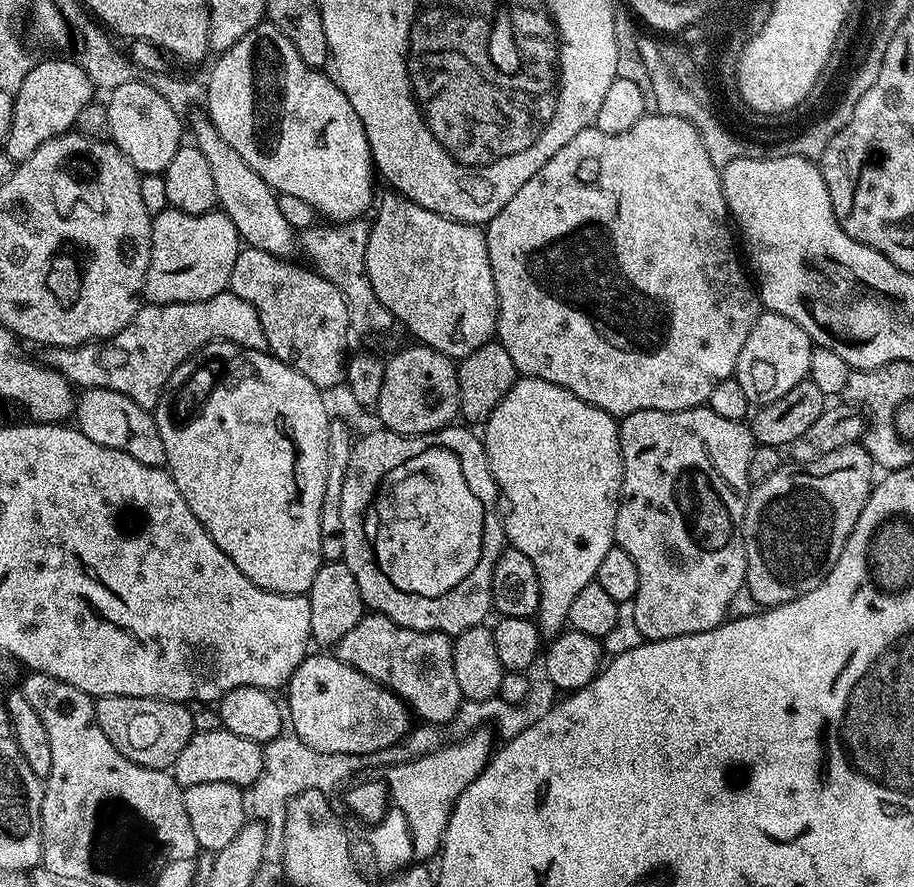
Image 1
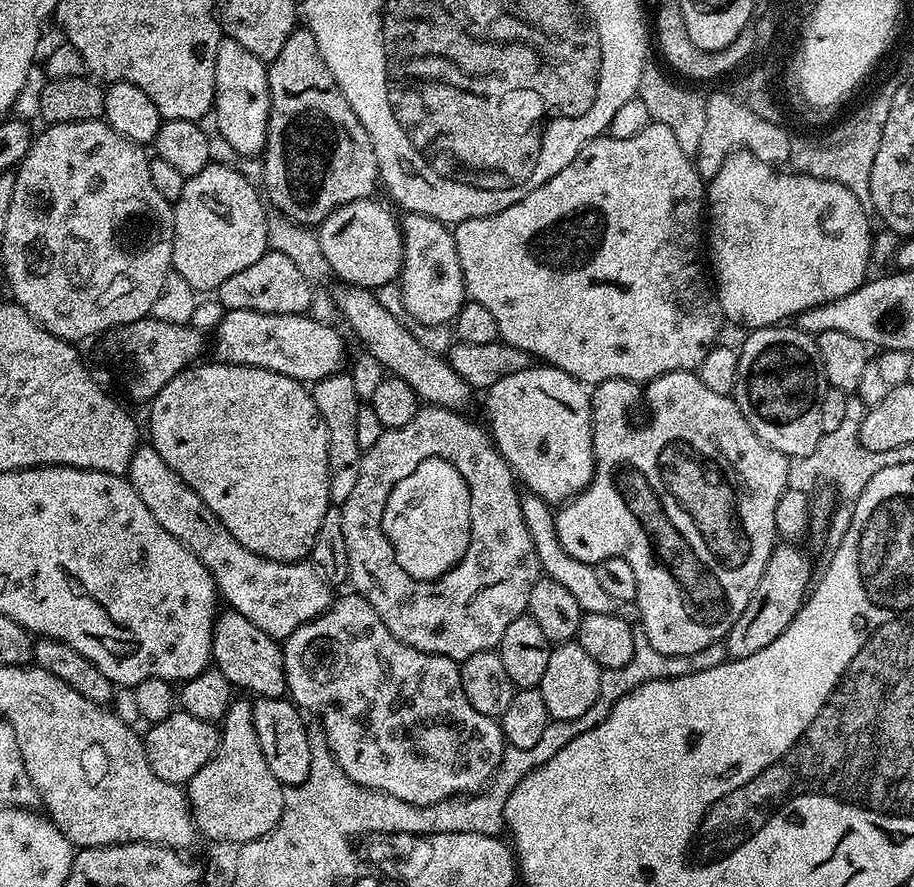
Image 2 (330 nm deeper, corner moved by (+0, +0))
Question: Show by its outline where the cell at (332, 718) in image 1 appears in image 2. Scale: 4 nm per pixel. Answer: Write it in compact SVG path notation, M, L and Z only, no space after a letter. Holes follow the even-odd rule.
M224 610L217 615L212 631L212 664L226 678L230 678L233 689L245 688L253 697L278 698L288 690L284 673L284 650L281 641L268 636L266 630L258 630L254 622L242 618L242 614Z

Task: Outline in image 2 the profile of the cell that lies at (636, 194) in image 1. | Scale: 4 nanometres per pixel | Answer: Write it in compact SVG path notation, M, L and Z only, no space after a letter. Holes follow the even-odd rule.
M651 123L646 126L646 130L638 130L638 134L634 134L634 138L614 138L610 135L597 136L591 140L589 144L583 148L574 158L574 162L570 162L570 166L566 166L558 174L554 174L554 178L550 178L542 186L538 186L534 190L530 190L530 194L526 194L526 198L522 198L518 202L514 202L514 206L506 206L506 210L502 210L498 214L490 214L482 218L470 218L464 220L461 224L452 228L452 237L456 243L458 250L458 262L462 262L462 274L464 275L465 293L474 302L478 302L482 306L486 306L486 310L490 310L490 315L494 317L494 322L498 322L498 330L500 331L500 339L510 346L518 346L518 350L526 350L529 357L538 359L545 365L560 368L566 374L570 374L576 380L585 386L595 386L601 384L604 380L634 380L637 382L647 382L658 378L662 374L670 374L671 372L696 372L699 369L702 358L706 358L706 354L710 349L715 348L721 339L720 327L726 324L724 312L720 308L720 304L716 301L716 293L713 285L704 277L704 268L706 272L706 264L700 261L700 244L702 248L702 228L700 232L700 223L706 220L706 184L701 179L699 173L693 167L688 167L684 156L681 156L681 148L678 147L678 138L674 138L674 134L667 126L658 123Z

